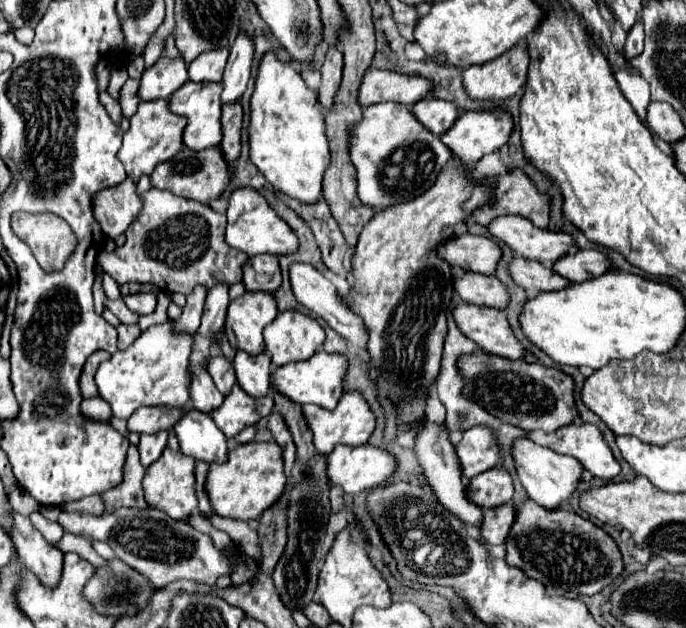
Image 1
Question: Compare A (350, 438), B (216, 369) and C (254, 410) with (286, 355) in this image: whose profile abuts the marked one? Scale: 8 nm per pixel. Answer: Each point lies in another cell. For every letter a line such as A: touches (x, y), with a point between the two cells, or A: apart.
A: apart
B: apart
C: apart

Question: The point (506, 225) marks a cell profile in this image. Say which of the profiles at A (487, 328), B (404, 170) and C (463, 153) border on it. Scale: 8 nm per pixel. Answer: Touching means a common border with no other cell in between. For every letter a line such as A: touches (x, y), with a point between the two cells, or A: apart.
A: apart
B: apart
C: apart

